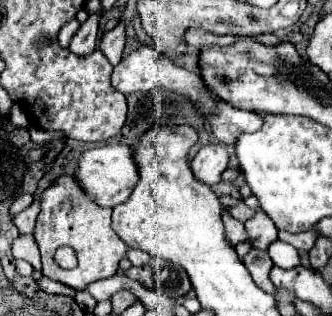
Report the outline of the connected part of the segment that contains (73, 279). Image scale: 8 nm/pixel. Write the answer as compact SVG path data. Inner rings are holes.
M71 174L59 178L49 190L43 192L41 212L37 216L33 234L41 250L41 274L73 290L85 290L91 282L111 278L119 268L119 260L129 250L127 244L123 244L123 240L111 232L111 210L95 208L87 196L83 198L83 192L79 192L79 186L75 186ZM59 246L71 246L75 250L79 264L73 270L63 270L53 262L53 254Z

